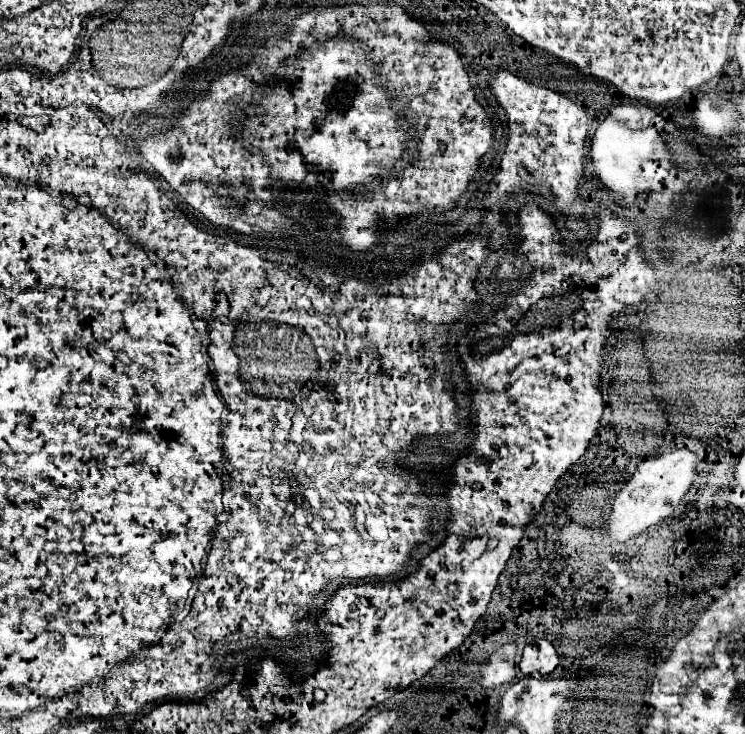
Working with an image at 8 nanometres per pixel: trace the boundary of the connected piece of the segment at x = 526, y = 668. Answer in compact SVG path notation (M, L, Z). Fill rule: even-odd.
M536 639L534 643L524 647L520 659L520 671L526 675L548 675L558 667L558 651L546 639Z

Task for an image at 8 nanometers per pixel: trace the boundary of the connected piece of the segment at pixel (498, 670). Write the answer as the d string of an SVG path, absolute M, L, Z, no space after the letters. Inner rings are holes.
M504 645L496 649L482 667L480 687L498 687L502 683L514 683L518 679L516 671L516 645Z

